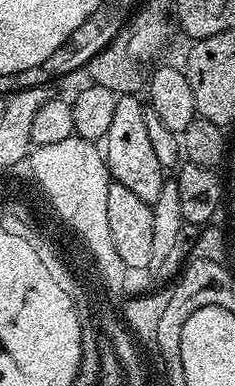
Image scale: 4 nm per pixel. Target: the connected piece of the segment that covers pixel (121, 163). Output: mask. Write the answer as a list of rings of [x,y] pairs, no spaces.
[[[137,94],[119,95],[116,101],[116,113],[112,117],[112,126],[104,140],[104,158],[111,180],[127,189],[132,189],[141,201],[153,204],[160,197],[164,182],[164,168],[156,161],[156,152],[148,138],[148,128],[144,126],[144,113],[147,108]]]

